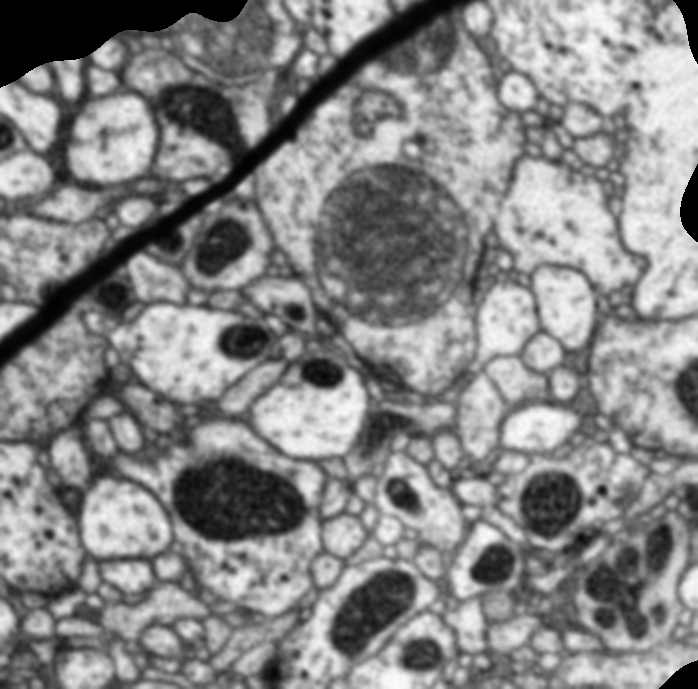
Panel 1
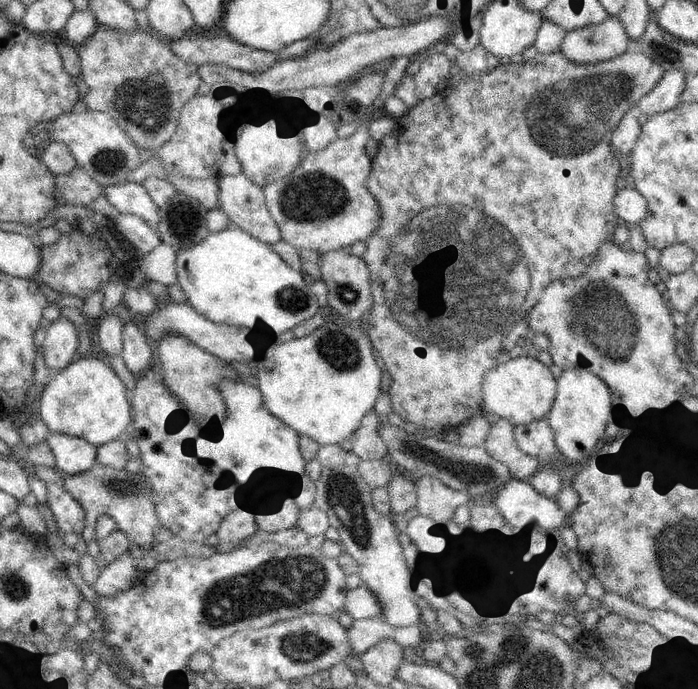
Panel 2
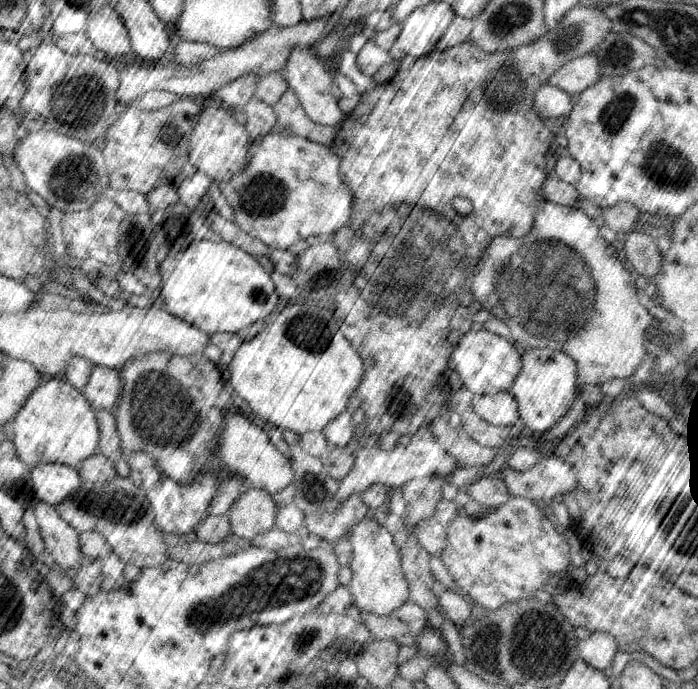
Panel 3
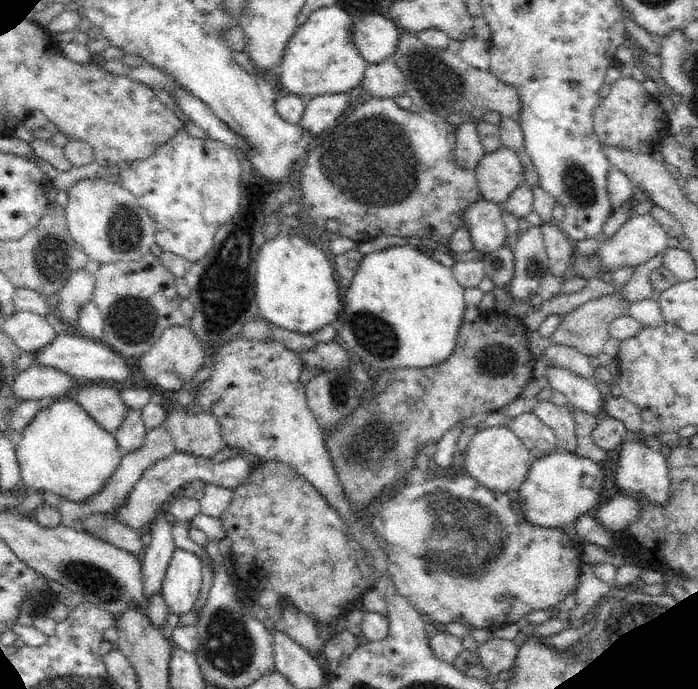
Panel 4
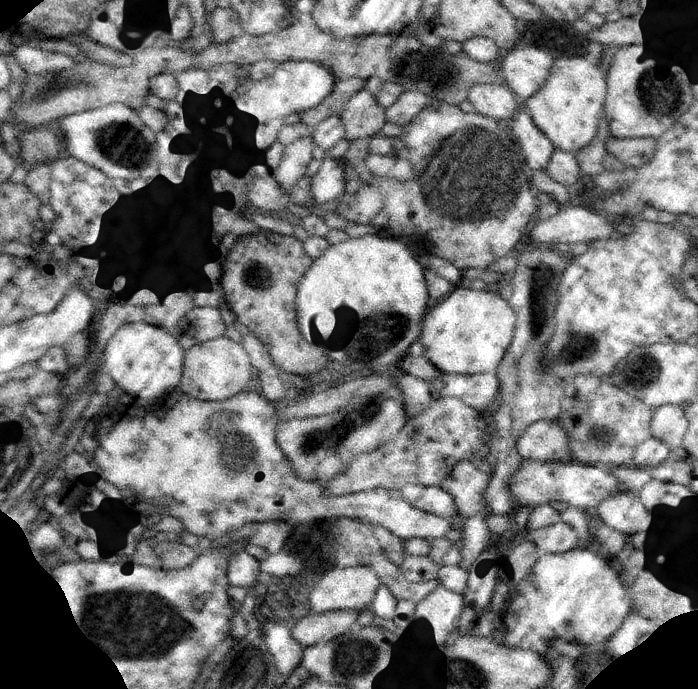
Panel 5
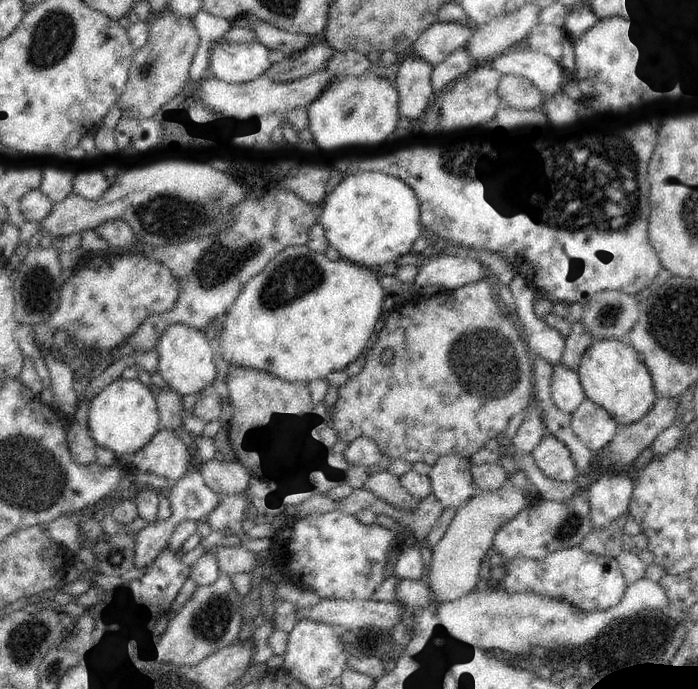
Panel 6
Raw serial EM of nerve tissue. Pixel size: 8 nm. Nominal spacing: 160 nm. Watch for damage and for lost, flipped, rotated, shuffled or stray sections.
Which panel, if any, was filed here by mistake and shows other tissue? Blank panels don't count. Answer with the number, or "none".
none

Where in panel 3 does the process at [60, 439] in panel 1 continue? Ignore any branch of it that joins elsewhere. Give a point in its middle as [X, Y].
[19, 379]

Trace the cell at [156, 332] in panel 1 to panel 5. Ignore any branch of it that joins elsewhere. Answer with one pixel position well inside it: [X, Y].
[466, 331]

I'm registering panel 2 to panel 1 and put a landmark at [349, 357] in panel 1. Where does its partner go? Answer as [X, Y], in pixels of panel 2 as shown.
[365, 357]

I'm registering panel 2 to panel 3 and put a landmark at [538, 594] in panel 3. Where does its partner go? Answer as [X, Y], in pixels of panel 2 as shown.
[547, 624]

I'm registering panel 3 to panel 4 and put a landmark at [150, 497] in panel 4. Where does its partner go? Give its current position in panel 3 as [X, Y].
[331, 49]

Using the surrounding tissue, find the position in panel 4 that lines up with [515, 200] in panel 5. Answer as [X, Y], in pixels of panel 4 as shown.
[324, 161]

